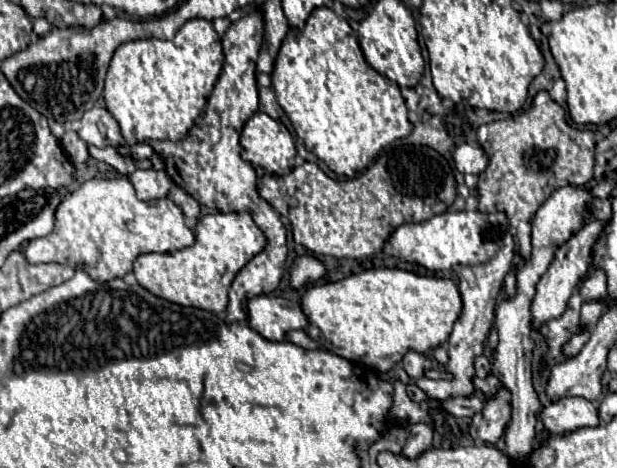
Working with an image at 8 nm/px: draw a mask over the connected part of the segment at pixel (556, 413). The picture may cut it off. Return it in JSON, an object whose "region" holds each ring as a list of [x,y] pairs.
{"region":[[[563,397],[541,411],[543,425],[549,433],[569,433],[579,427],[597,427],[597,409],[583,397]]]}

